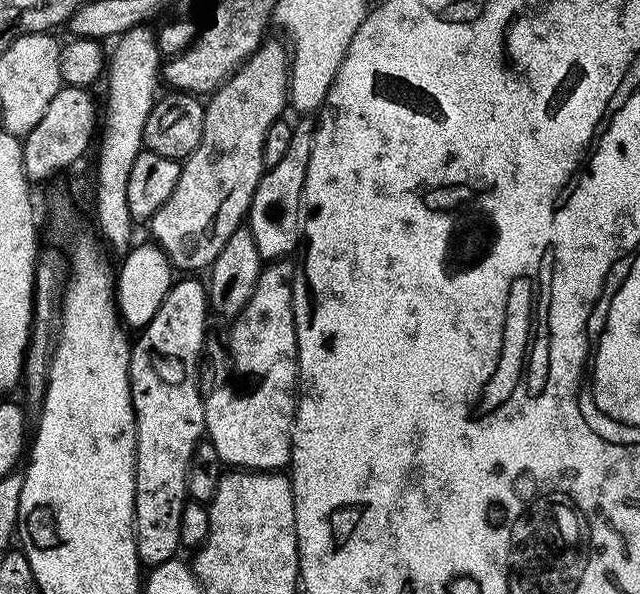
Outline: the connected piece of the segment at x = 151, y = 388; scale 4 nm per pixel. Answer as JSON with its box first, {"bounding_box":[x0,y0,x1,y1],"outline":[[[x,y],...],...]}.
{"bounding_box":[131,278,209,566],"outline":[[[183,278],[172,283],[163,305],[142,329],[143,336],[131,345],[131,401],[135,407],[135,541],[137,554],[144,565],[154,566],[172,559],[183,532],[183,504],[188,499],[187,473],[195,457],[195,447],[204,439],[207,423],[201,387],[199,355],[207,340],[209,301],[202,279]]]}

